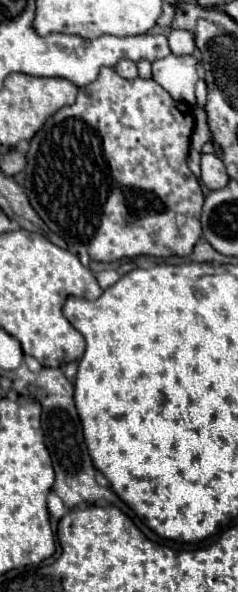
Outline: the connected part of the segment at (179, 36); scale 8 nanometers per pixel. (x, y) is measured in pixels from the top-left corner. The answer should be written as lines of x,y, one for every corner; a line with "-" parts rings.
171,30
171,34
169,34
169,46
171,46
171,52
179,54
179,56
193,54
193,50
195,50
193,36
187,30

